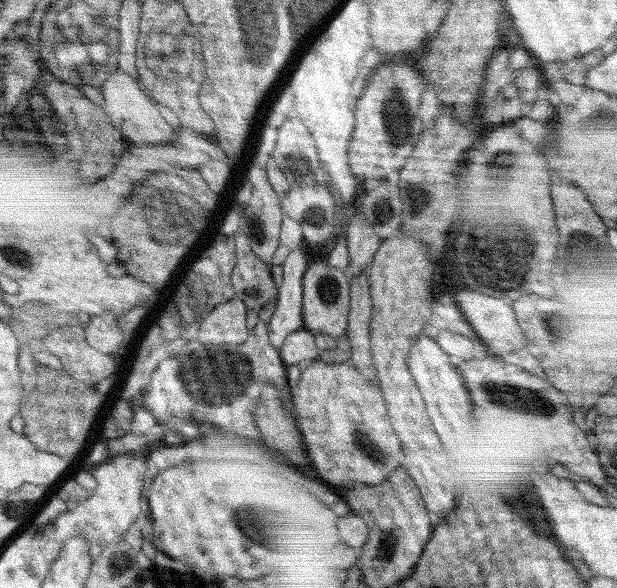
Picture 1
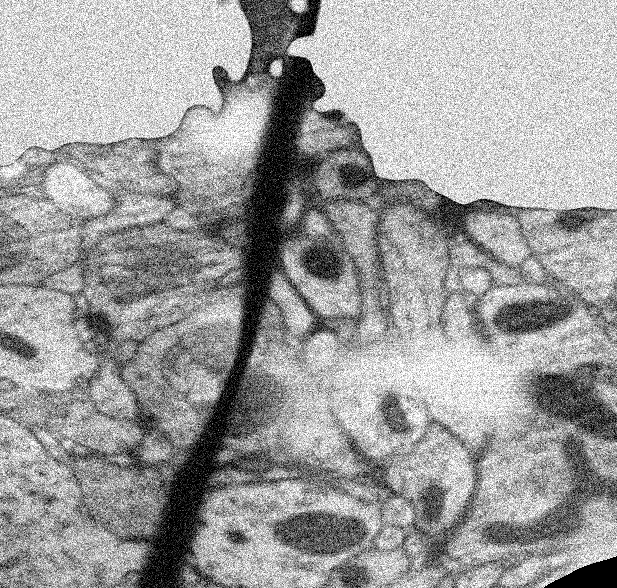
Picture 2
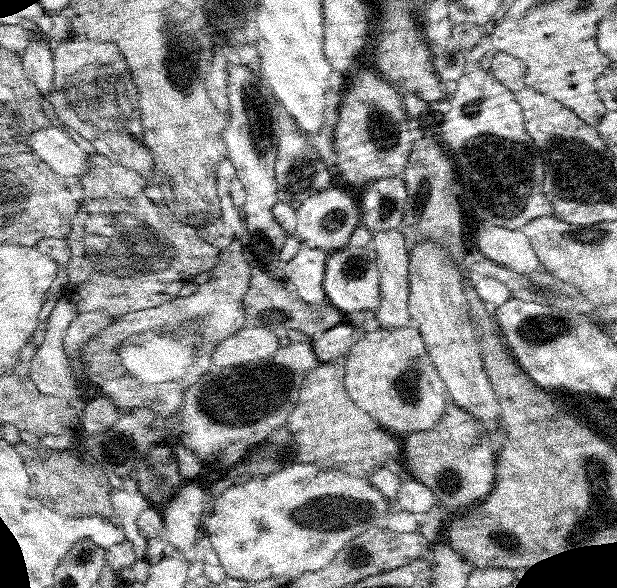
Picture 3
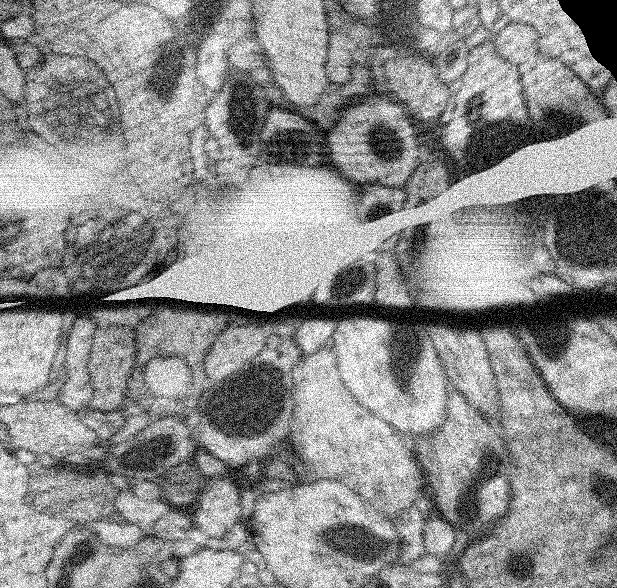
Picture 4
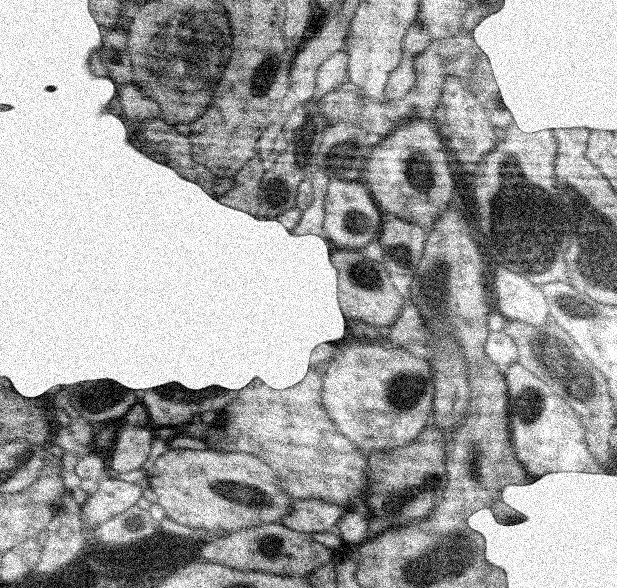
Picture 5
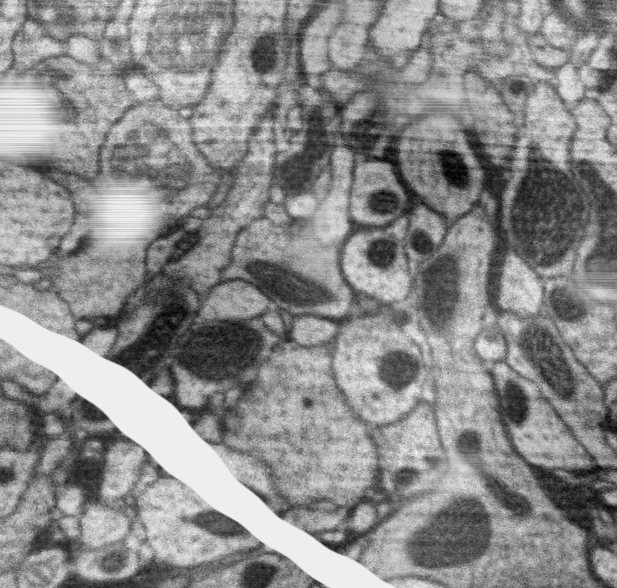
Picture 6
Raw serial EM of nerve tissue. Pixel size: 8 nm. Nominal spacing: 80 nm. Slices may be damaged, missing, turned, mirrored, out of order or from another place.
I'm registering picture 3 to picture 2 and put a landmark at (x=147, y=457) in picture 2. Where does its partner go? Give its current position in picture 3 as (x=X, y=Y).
(x=84, y=435)

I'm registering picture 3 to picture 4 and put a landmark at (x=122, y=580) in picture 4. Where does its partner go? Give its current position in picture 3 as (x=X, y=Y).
(x=112, y=579)

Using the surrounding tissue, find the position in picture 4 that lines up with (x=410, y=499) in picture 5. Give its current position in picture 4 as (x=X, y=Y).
(x=480, y=481)

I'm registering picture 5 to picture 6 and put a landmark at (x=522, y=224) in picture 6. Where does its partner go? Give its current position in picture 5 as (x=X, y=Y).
(x=503, y=238)

